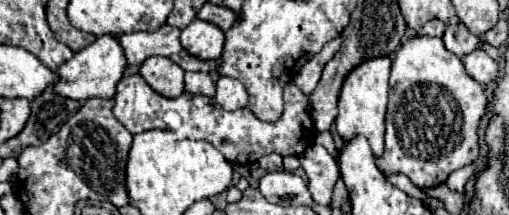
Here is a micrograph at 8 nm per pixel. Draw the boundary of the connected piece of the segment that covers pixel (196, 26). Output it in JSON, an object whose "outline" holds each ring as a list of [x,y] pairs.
{"outline":[[[195,19],[181,31],[181,45],[183,49],[203,61],[219,59],[225,43],[225,33],[215,27],[213,23]]]}

